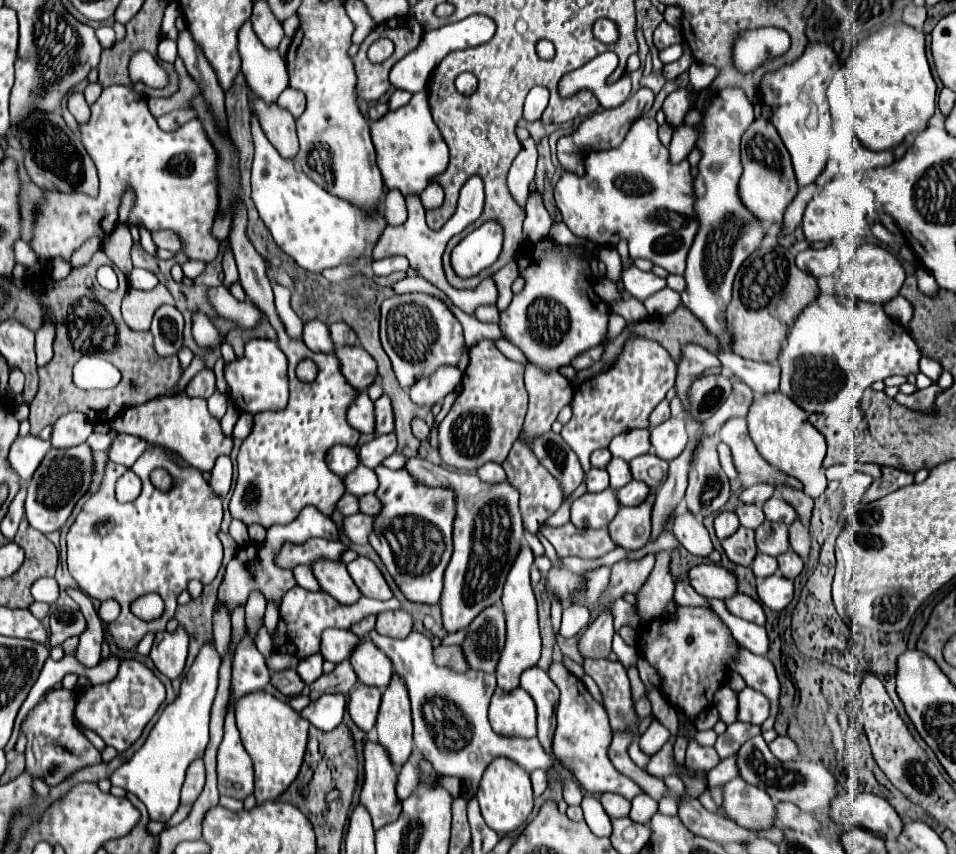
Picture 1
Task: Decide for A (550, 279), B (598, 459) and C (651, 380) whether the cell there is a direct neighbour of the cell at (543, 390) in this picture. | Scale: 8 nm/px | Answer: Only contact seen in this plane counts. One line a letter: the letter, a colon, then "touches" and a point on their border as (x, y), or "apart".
A: touches (542, 367)
B: apart
C: touches (573, 394)

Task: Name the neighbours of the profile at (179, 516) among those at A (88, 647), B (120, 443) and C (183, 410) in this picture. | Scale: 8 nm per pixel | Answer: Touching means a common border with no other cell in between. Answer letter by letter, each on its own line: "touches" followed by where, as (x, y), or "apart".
A: touches (85, 592)
B: touches (139, 457)
C: touches (196, 468)

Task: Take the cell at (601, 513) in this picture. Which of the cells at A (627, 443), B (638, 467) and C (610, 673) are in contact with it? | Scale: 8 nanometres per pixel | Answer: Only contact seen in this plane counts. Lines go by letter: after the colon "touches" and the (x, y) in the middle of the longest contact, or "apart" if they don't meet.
A: apart
B: apart
C: apart

